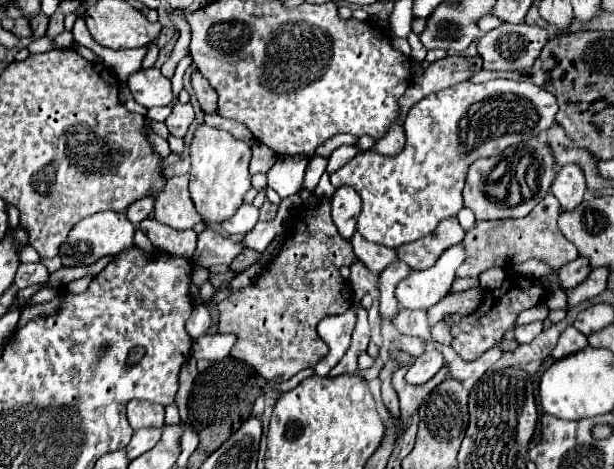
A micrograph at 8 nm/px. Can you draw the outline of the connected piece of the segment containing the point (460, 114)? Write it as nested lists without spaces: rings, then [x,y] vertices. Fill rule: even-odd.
[[[503,78],[485,82],[485,84],[461,82],[447,90],[425,96],[423,100],[411,106],[411,112],[407,112],[407,120],[405,120],[407,144],[401,154],[385,158],[375,150],[361,152],[353,160],[349,160],[343,168],[331,174],[331,184],[335,188],[351,186],[361,196],[363,210],[357,218],[357,232],[365,240],[371,240],[389,248],[399,248],[401,244],[409,244],[413,240],[419,240],[431,234],[441,220],[459,214],[459,210],[463,208],[461,190],[465,184],[465,174],[477,158],[497,156],[511,144],[519,144],[523,140],[539,136],[541,132],[551,128],[551,124],[555,122],[555,114],[557,114],[555,96],[551,96],[549,92],[545,92],[543,88],[531,82],[515,82],[515,80],[503,80]],[[461,128],[467,128],[467,148],[463,146],[459,136]]]

